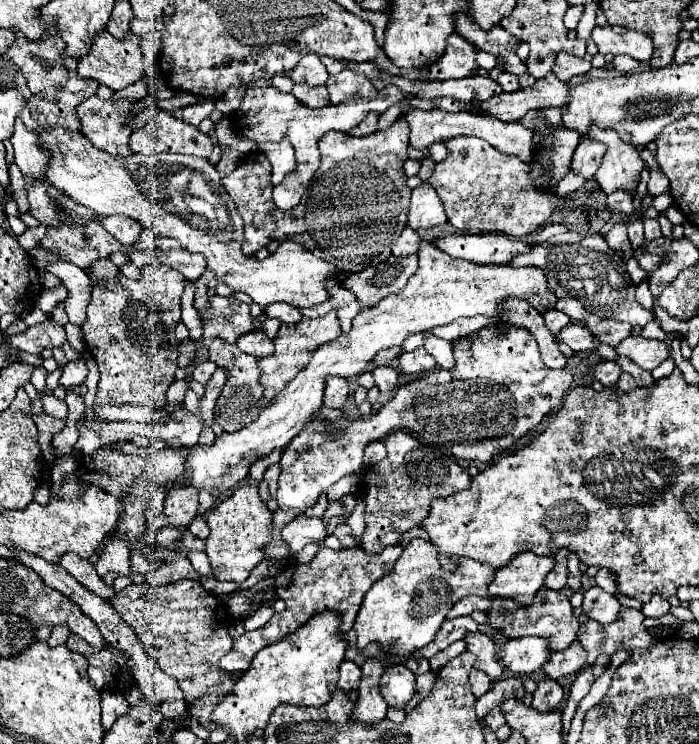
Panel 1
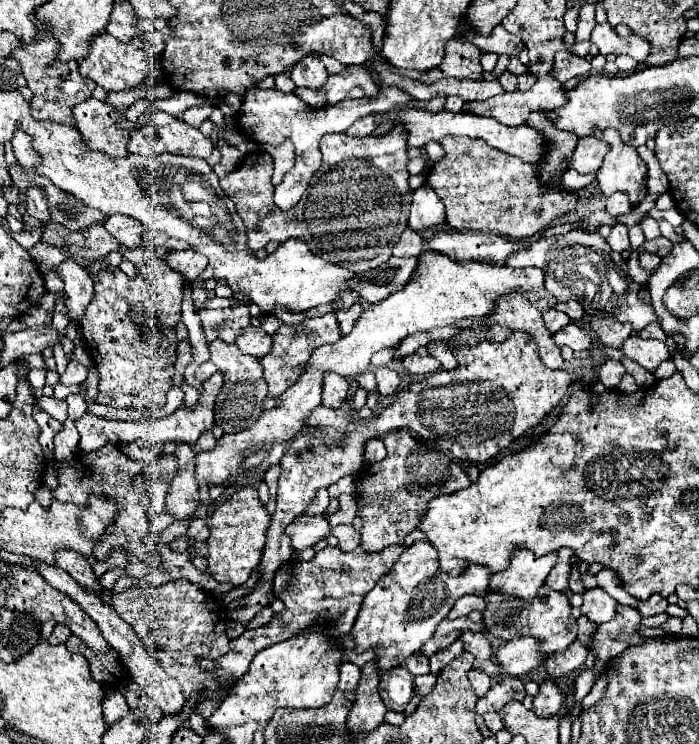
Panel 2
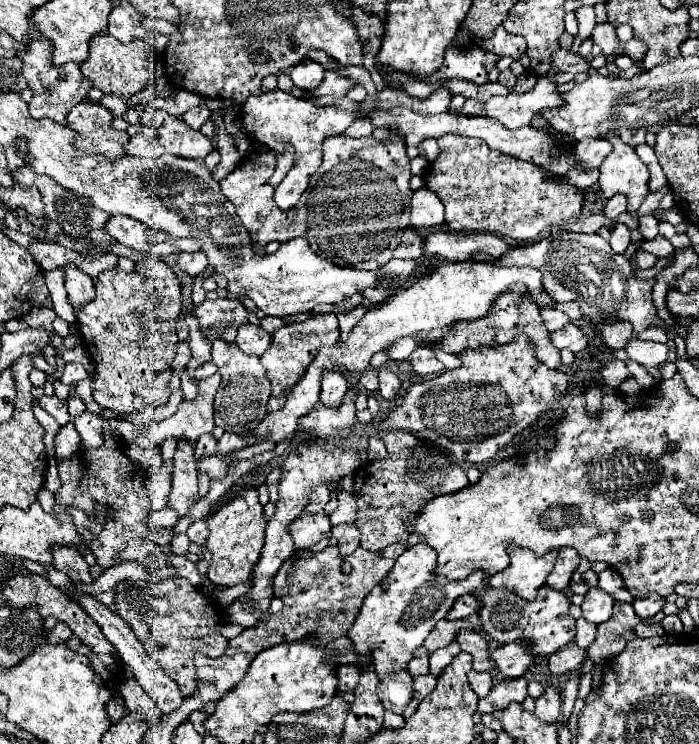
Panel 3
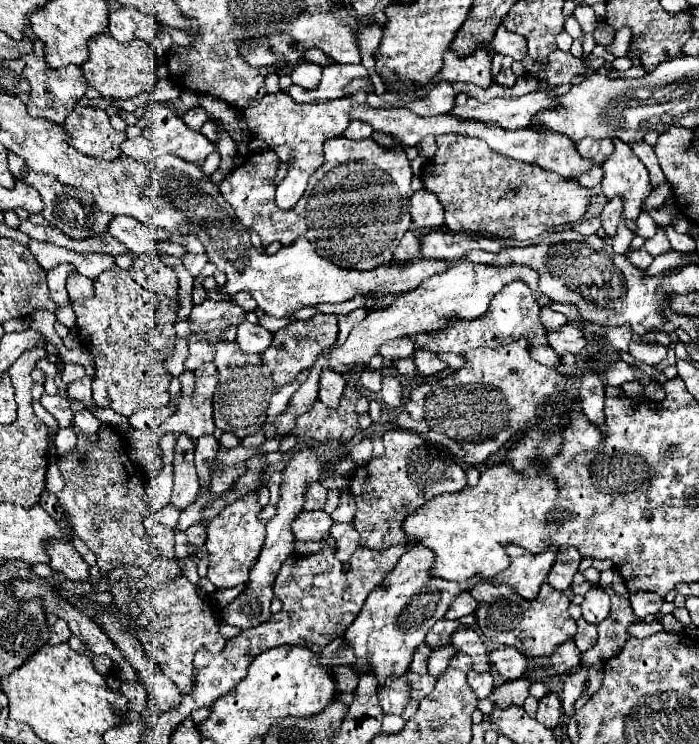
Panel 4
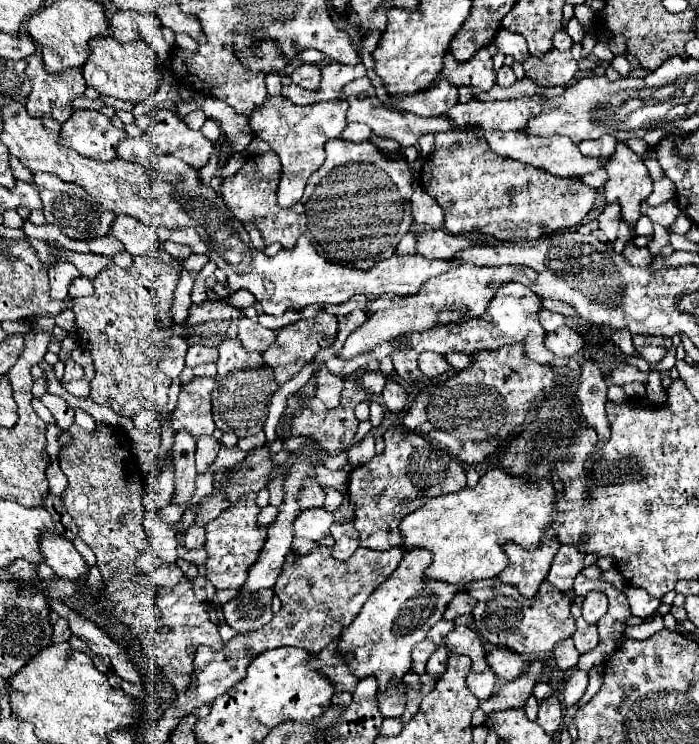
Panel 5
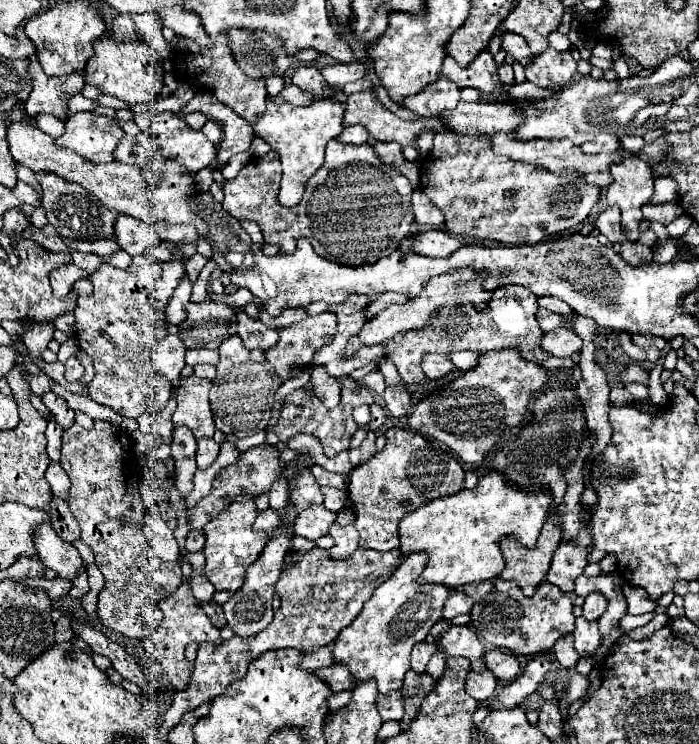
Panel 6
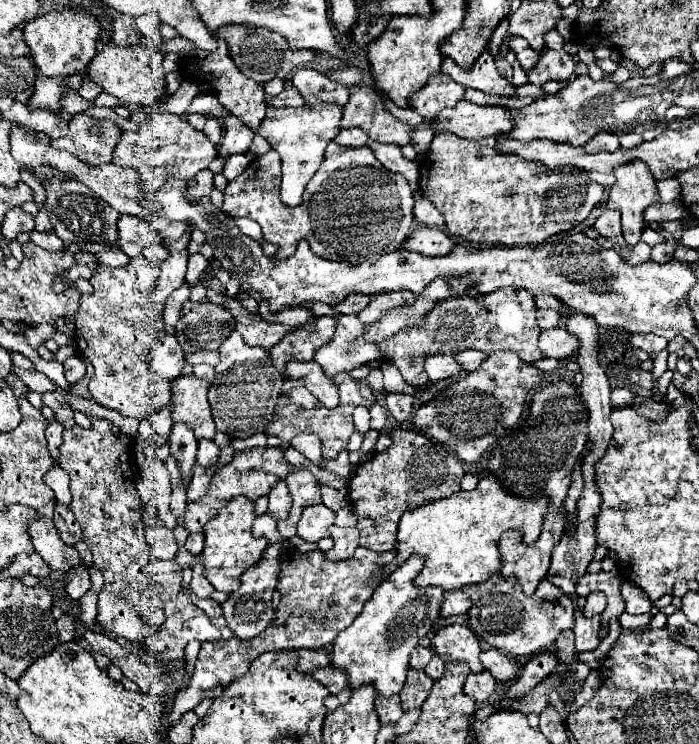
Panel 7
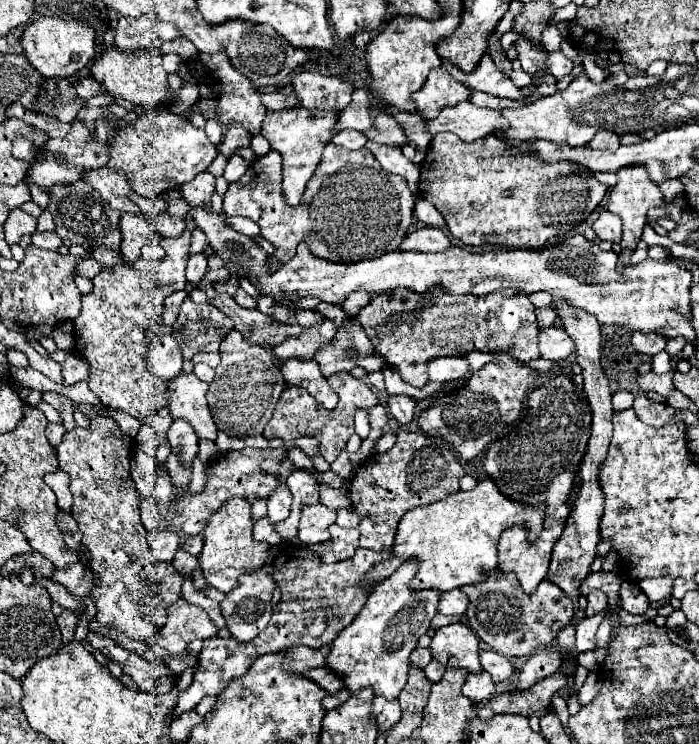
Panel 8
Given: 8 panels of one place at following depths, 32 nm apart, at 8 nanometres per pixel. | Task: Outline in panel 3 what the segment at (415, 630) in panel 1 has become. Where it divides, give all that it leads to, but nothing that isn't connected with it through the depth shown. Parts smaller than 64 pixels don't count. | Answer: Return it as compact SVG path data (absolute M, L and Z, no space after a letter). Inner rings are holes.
M424 542L410 546L396 560L394 568L382 578L382 582L376 584L366 596L354 626L348 630L348 638L354 642L354 650L358 654L372 654L372 664L380 680L384 680L382 676L386 674L406 668L414 650L424 644L438 620L446 618L452 604L460 596L474 594L478 588L484 588L484 584L488 584L488 574L484 570L474 570L462 580L436 576L434 570L436 550Z

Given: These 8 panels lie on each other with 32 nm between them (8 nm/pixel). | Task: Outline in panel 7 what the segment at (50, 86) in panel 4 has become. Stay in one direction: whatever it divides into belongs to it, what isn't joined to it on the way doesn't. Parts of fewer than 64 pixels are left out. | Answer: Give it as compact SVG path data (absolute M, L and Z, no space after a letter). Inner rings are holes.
M36 68L36 82L34 82L34 94L28 100L28 110L46 110L52 114L58 114L62 108L62 98L68 94L68 90L80 90L84 76L72 74L72 76L56 76L48 78Z

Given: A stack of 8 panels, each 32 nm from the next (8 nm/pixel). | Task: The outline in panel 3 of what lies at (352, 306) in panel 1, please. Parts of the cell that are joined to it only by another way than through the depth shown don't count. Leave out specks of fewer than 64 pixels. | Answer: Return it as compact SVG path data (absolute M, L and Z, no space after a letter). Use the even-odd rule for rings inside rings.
M360 304L360 306L356 306L356 308L352 308L352 312L338 312L336 316L338 316L338 322L340 322L340 340L344 340L344 336L356 326L356 322L360 320L360 316L364 316L364 312L366 312L366 308Z

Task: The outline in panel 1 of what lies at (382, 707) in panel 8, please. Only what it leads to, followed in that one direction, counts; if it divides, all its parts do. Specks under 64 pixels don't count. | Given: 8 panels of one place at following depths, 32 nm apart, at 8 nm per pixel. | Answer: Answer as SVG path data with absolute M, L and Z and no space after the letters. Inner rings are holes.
M392 664L384 670L380 690L384 700L394 708L404 708L414 696L414 674L404 664Z

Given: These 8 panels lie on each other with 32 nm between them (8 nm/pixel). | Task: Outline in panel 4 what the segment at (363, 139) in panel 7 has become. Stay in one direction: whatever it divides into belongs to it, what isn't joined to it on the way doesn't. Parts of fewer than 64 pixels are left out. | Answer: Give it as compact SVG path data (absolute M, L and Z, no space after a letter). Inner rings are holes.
M354 120L346 130L344 130L344 136L346 138L352 138L352 140L362 140L362 138L370 138L374 132L374 128L366 122L360 122L360 120Z

